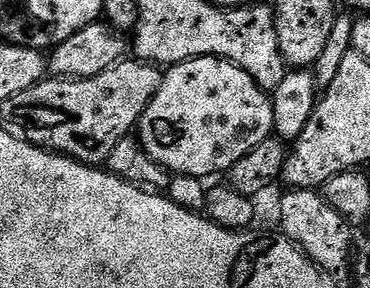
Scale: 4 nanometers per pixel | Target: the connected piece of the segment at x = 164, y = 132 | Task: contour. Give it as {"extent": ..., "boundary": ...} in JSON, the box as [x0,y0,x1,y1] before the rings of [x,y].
{"extent":[139,58,273,180],"boundary":[[[192,58],[178,66],[168,67],[164,71],[159,88],[141,113],[139,123],[139,141],[141,147],[170,175],[186,174],[202,180],[209,180],[212,174],[224,175],[255,144],[263,144],[273,134],[272,97],[243,68],[231,64],[225,58]]]}

